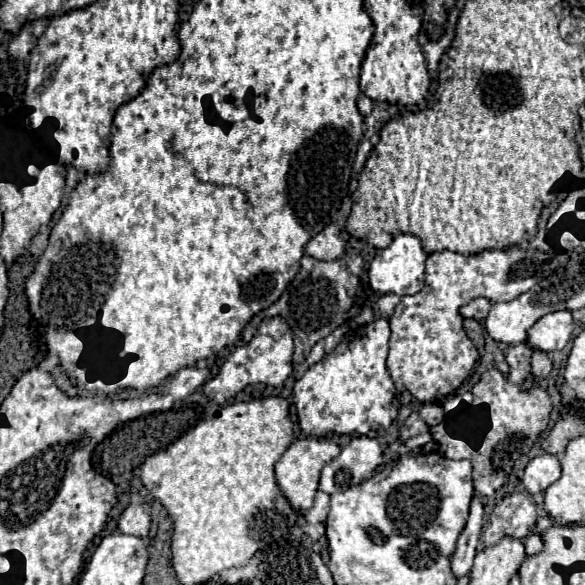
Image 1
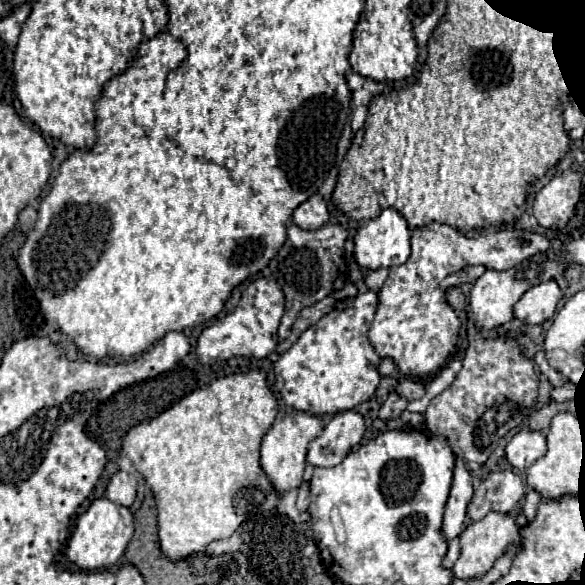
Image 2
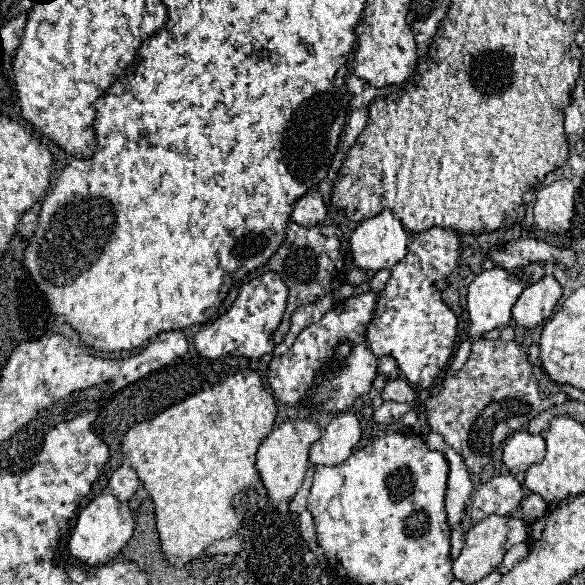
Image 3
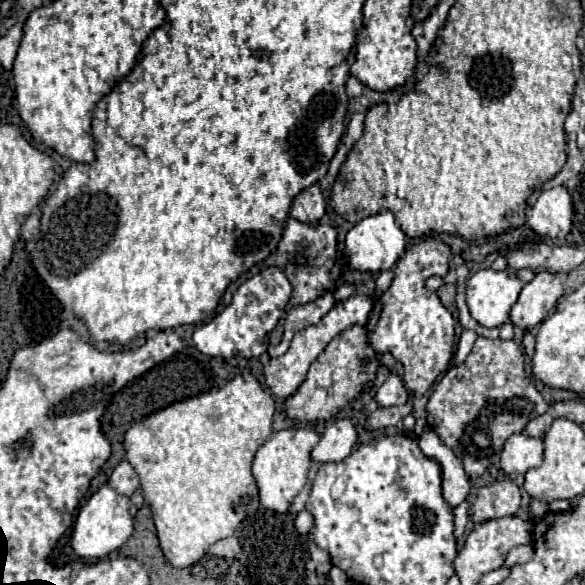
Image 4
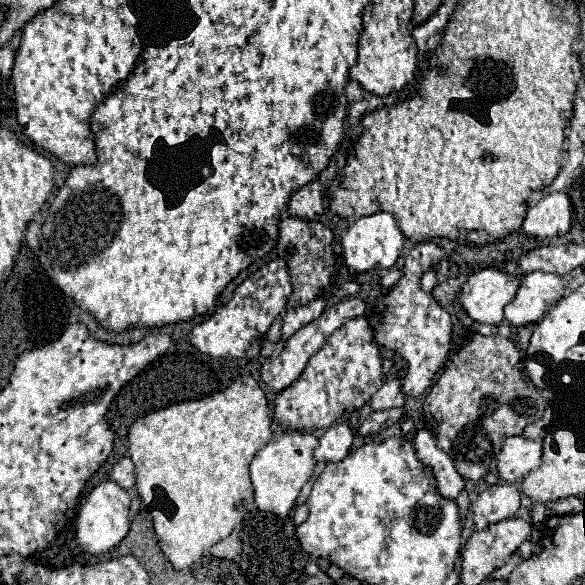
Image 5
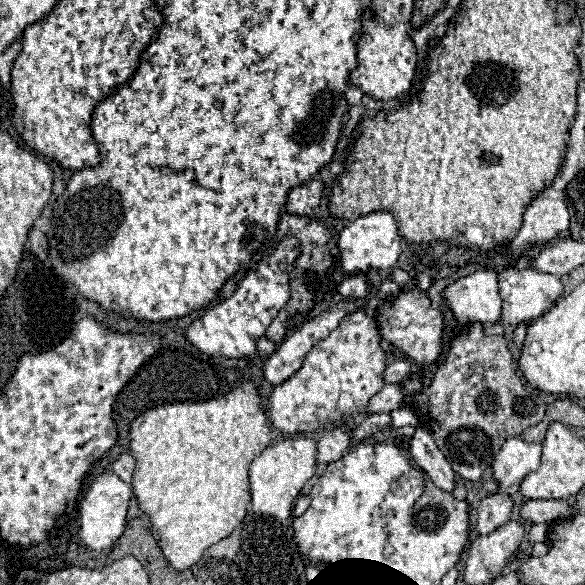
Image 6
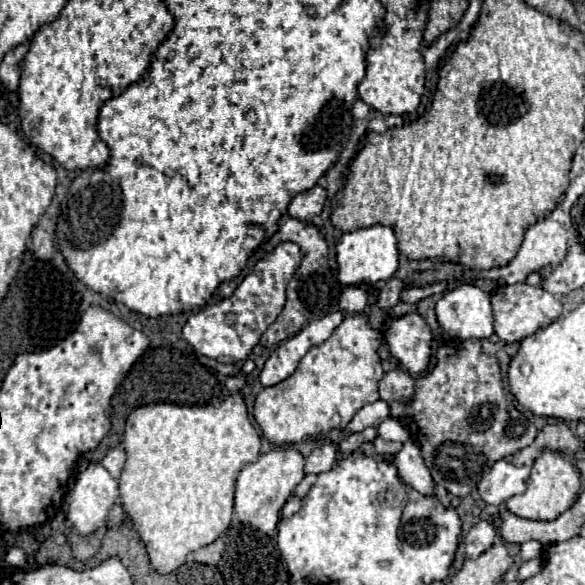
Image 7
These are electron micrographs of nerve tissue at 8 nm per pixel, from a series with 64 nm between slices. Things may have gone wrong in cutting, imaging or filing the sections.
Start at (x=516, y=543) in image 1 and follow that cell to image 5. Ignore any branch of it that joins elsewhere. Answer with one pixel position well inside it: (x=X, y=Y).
(x=488, y=550)

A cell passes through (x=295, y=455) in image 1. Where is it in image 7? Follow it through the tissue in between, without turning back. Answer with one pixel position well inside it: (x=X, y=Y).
(x=262, y=489)

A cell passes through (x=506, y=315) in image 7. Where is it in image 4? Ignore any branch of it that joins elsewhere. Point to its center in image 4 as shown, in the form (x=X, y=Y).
(x=537, y=300)

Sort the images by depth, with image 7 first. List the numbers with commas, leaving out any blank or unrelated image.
7, 6, 5, 4, 3, 2, 1

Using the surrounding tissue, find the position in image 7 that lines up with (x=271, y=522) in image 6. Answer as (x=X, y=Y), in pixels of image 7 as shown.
(x=257, y=528)

